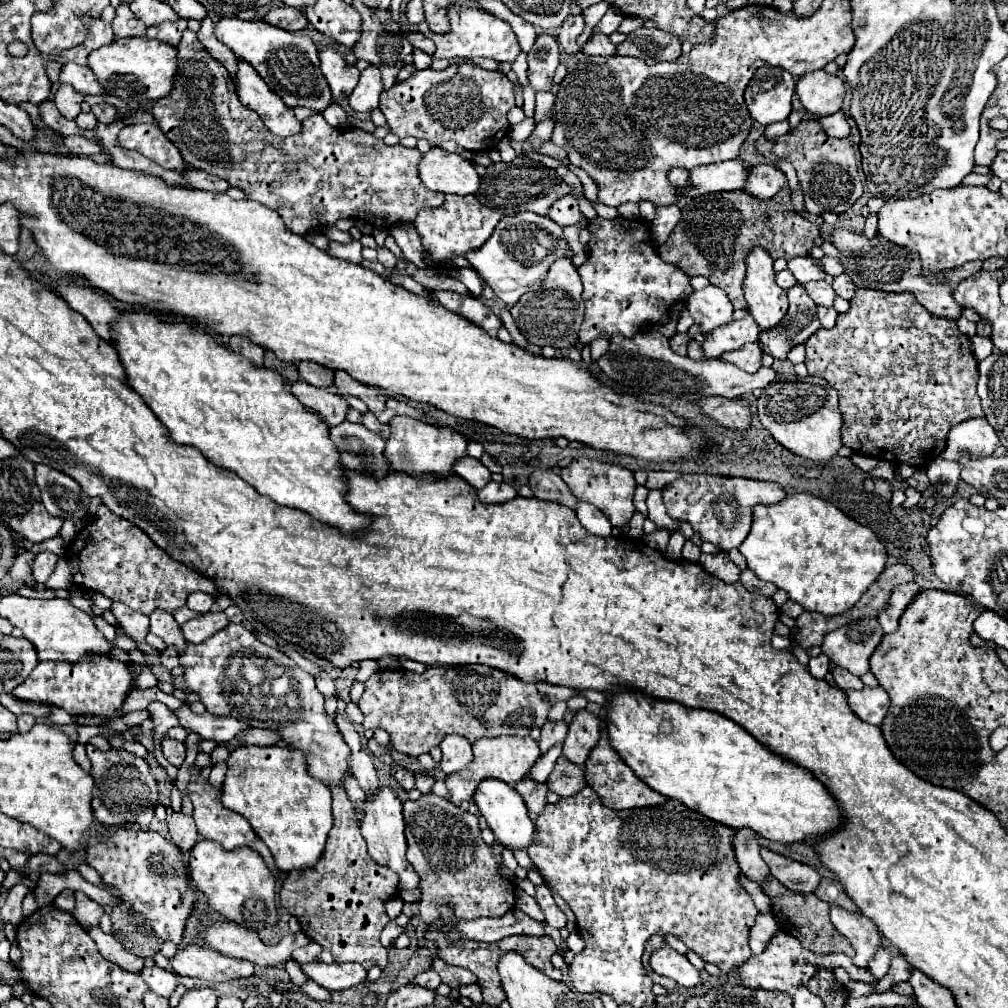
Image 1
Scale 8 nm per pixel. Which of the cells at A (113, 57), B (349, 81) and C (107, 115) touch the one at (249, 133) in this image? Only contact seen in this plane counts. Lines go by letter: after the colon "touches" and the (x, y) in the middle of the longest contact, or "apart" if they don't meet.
A: touches (171, 86)
B: apart
C: apart

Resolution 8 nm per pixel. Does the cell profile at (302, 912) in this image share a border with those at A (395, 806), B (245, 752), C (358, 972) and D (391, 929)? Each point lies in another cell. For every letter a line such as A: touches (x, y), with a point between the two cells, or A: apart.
A: touches (375, 861)
B: touches (326, 839)
C: touches (352, 962)
D: touches (380, 934)

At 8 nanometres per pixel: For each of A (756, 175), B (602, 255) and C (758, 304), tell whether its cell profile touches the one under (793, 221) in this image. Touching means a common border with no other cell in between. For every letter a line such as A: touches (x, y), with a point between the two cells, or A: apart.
A: touches (763, 198)
B: touches (672, 264)
C: touches (746, 269)

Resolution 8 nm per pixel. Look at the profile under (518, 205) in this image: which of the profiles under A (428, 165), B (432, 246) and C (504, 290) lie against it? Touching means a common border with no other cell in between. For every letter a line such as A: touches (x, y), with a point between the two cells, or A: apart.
A: touches (479, 186)
B: touches (488, 205)
C: touches (524, 211)

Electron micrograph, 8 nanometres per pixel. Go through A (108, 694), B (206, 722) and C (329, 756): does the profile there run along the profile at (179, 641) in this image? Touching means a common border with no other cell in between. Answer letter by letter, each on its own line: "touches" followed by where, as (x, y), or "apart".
A: apart
B: apart
C: touches (184, 649)

